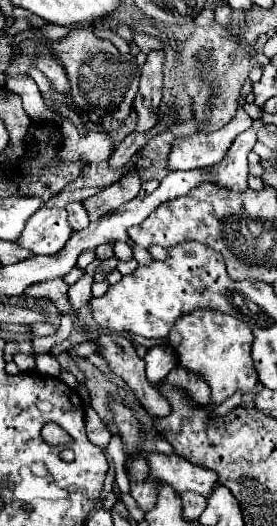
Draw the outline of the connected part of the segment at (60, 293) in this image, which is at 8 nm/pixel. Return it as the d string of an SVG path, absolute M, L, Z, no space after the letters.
M53 278L53 280L45 280L39 284L29 286L23 294L25 296L33 296L33 298L53 298L53 302L57 302L59 310L69 310L69 298L67 298L67 284L63 278Z

